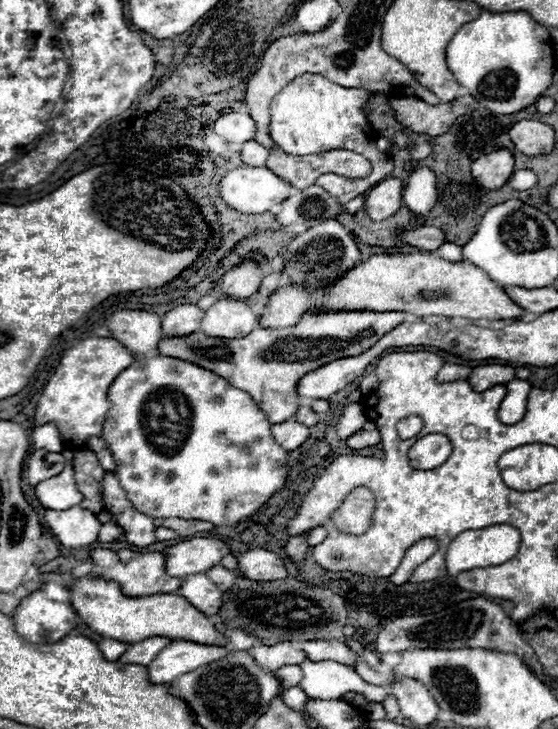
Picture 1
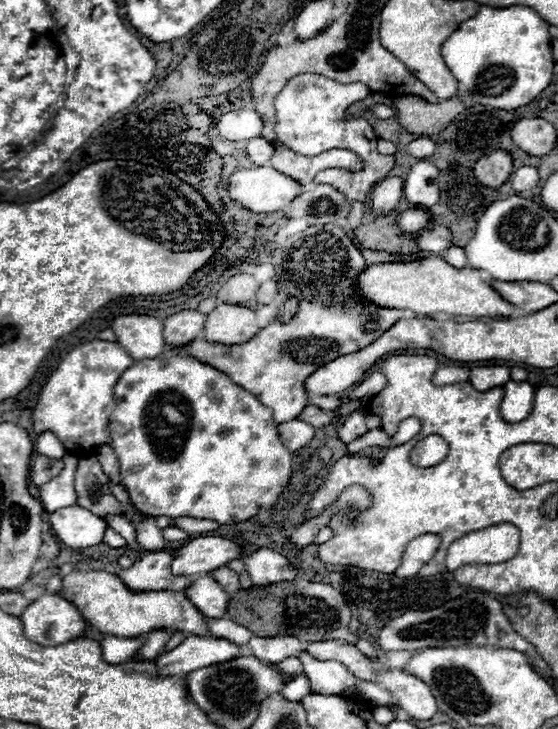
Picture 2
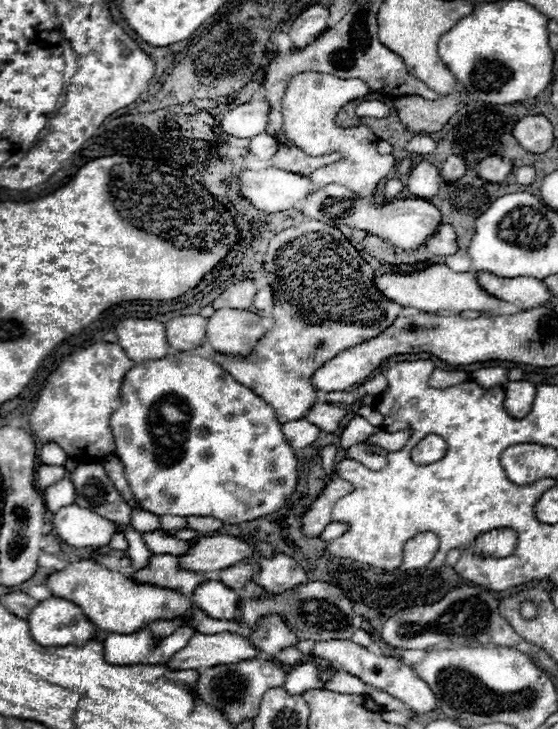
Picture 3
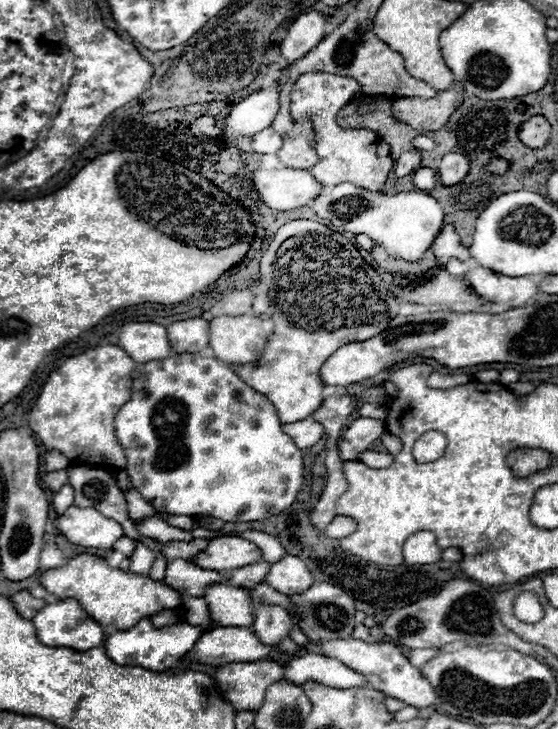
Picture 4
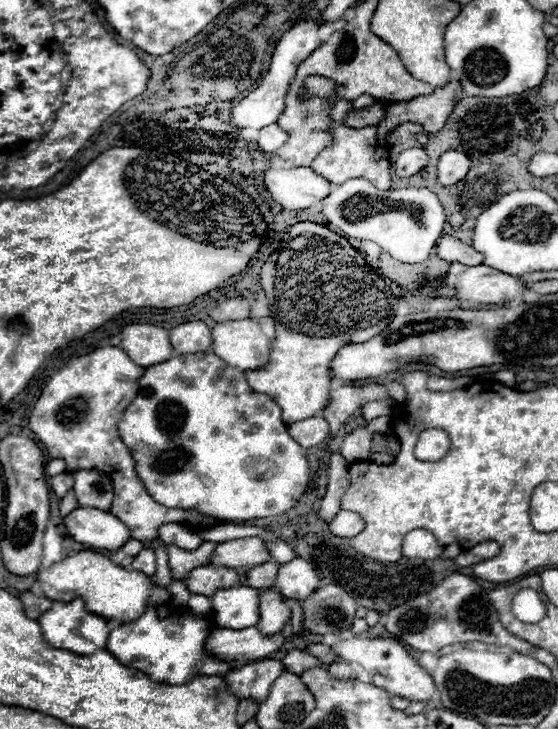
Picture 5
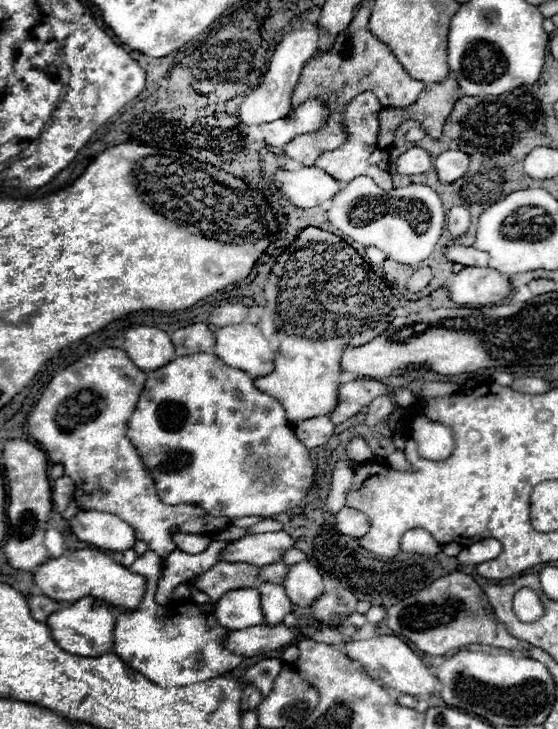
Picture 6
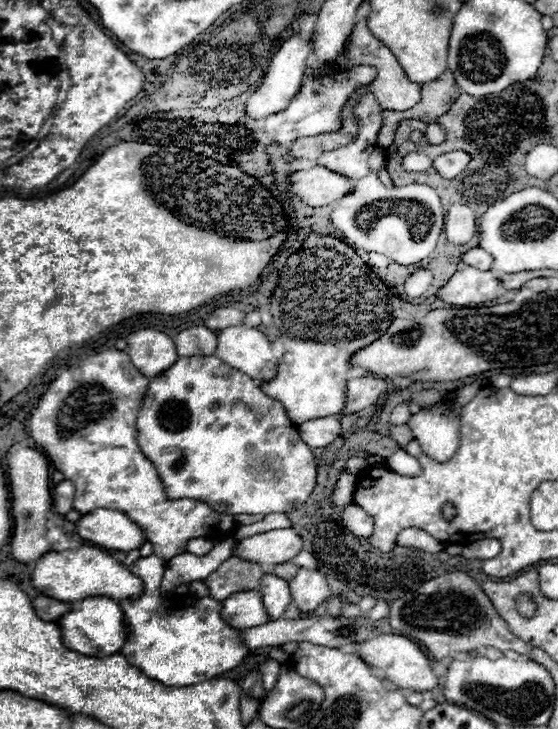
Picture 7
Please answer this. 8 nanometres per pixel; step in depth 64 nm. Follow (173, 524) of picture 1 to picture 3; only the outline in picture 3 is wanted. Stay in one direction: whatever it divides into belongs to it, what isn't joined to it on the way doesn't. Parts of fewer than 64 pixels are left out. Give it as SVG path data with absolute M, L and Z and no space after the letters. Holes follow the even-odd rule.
M188 516L188 528L196 530L200 534L220 530L222 526L224 526L224 522L222 520L216 520L216 518L208 518L208 516Z

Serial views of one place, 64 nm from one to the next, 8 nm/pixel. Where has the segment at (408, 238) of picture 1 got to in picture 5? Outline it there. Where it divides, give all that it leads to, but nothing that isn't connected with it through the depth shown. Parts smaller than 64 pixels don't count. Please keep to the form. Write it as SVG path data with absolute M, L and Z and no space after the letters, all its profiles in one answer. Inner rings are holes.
M444 236L436 244L436 254L446 262L460 262L466 266L480 266L484 264L484 254L476 252L472 246L460 242L454 236Z

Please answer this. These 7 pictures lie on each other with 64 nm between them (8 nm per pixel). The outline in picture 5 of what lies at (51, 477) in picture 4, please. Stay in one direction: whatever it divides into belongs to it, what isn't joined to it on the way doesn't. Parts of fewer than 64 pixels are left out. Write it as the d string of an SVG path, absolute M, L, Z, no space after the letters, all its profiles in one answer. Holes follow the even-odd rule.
M62 472L58 476L48 478L48 484L50 484L50 490L52 490L52 498L60 502L66 496L66 492L74 488L74 478L68 472Z

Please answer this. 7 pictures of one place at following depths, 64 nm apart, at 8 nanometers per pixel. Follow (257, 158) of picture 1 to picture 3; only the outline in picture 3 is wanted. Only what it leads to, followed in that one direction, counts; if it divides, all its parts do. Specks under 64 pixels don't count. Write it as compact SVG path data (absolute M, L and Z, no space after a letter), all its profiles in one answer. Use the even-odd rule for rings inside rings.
M262 132L250 140L250 152L254 152L260 158L272 158L276 154L278 146L280 146L278 138L270 136L266 132Z

